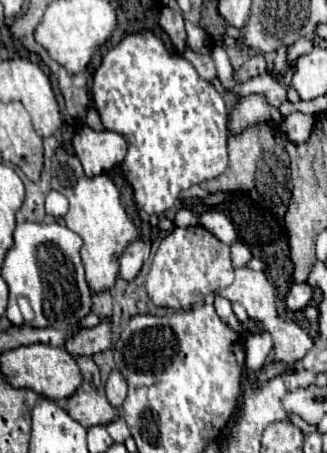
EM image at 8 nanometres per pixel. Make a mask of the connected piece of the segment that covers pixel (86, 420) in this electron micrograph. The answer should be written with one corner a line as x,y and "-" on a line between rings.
77,357
77,363
83,373
83,385
73,397
67,399
65,409
83,427
109,425
117,421
119,411
105,397
105,389
101,385
101,371
97,363
91,357

